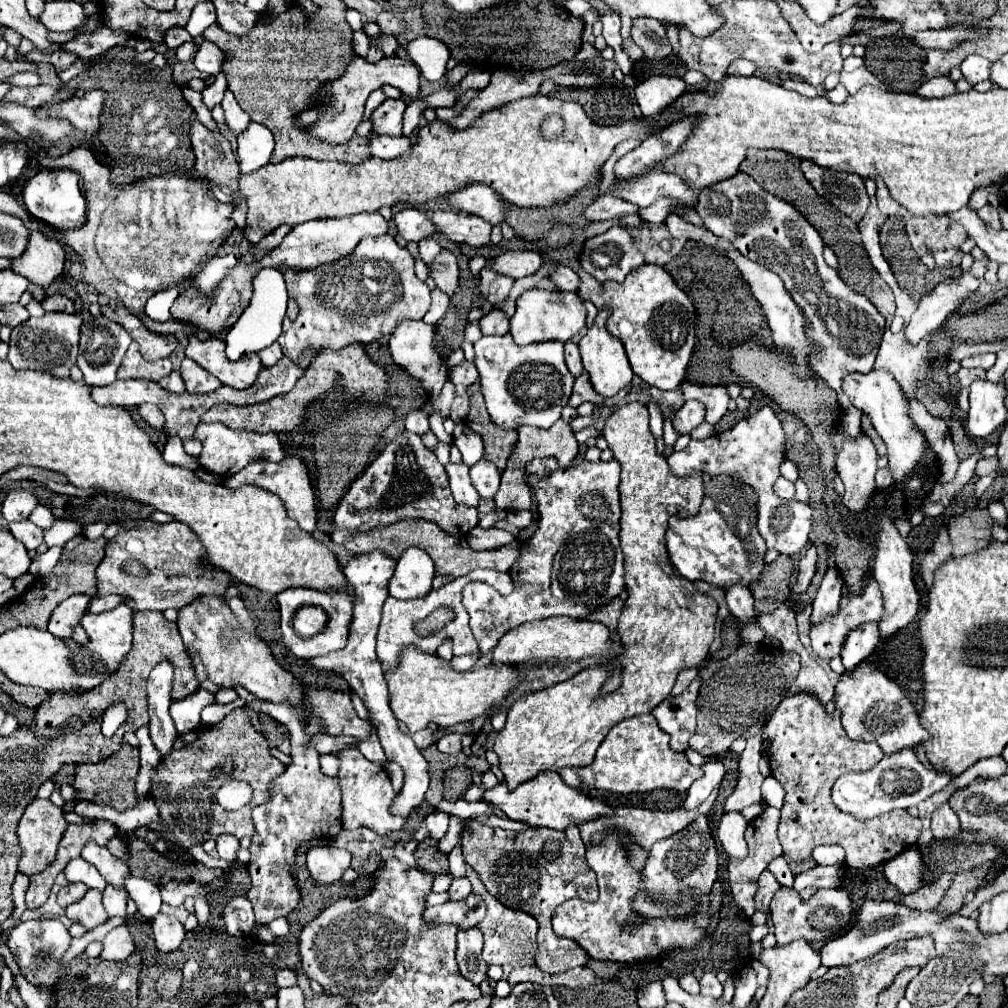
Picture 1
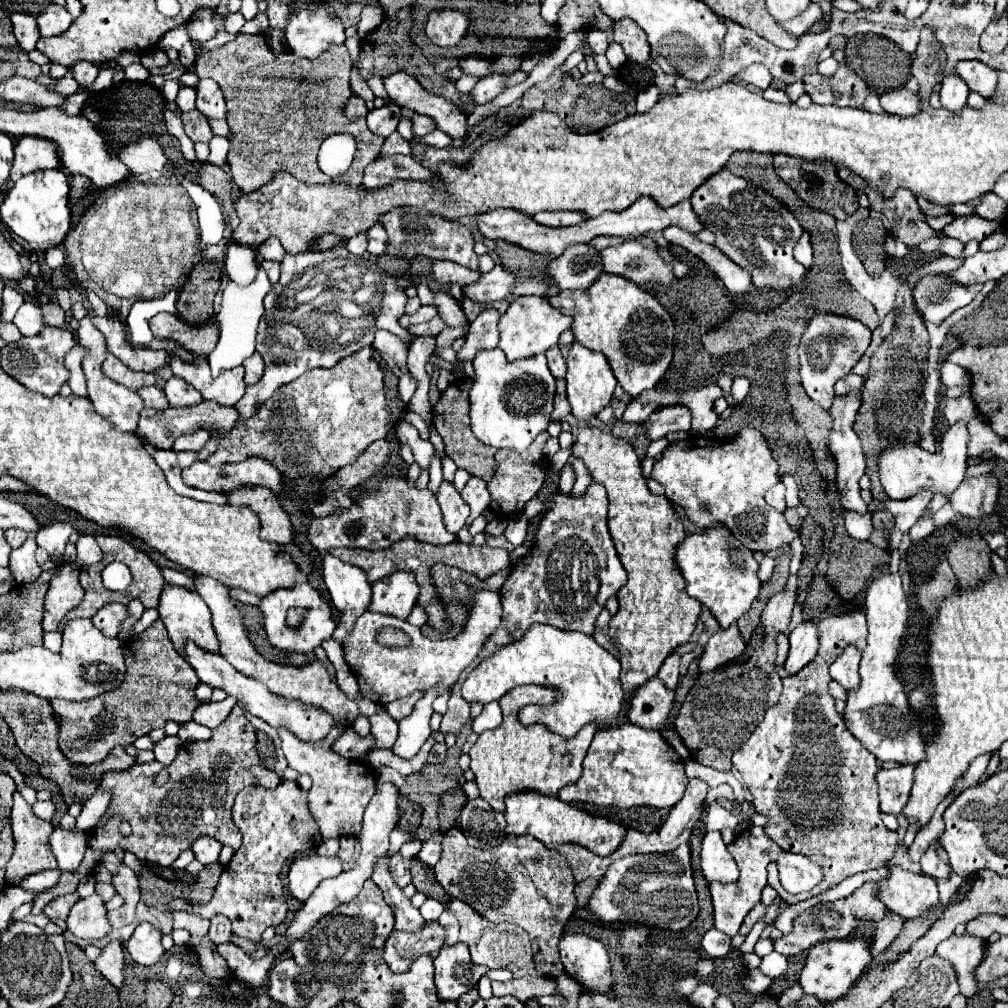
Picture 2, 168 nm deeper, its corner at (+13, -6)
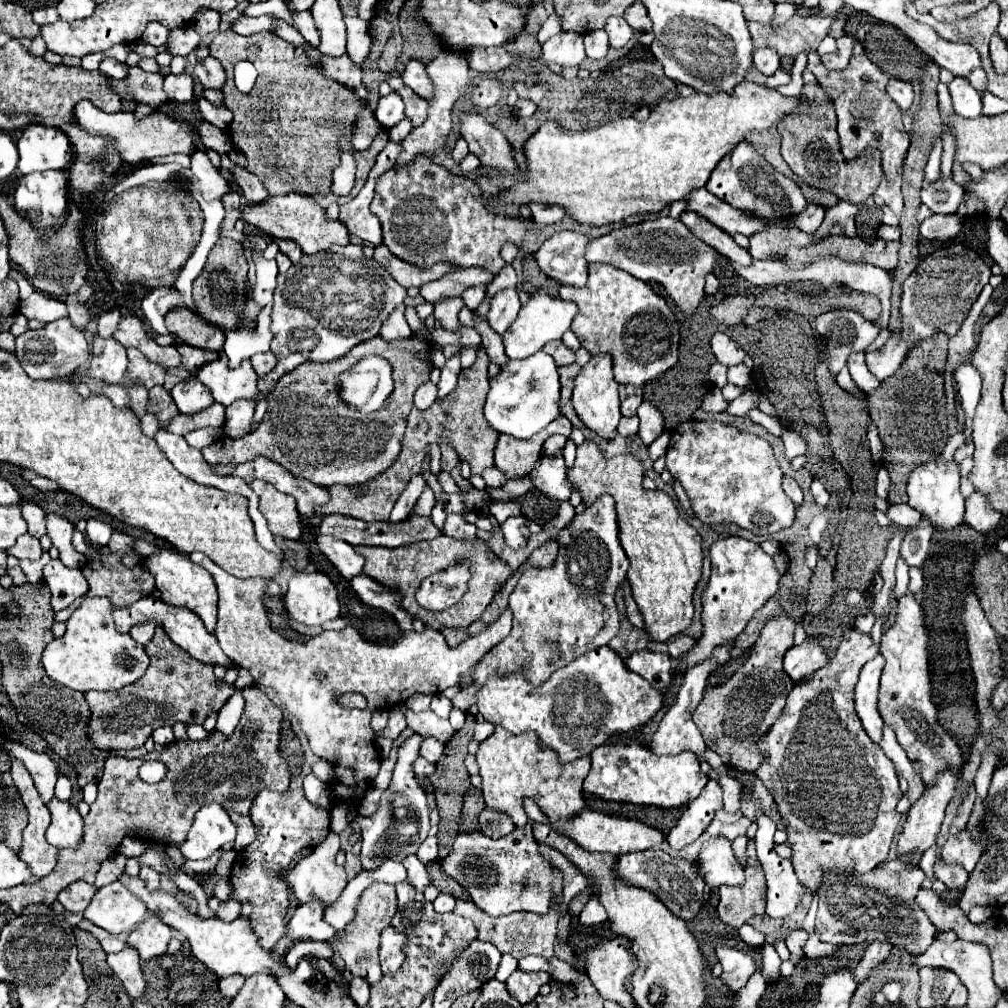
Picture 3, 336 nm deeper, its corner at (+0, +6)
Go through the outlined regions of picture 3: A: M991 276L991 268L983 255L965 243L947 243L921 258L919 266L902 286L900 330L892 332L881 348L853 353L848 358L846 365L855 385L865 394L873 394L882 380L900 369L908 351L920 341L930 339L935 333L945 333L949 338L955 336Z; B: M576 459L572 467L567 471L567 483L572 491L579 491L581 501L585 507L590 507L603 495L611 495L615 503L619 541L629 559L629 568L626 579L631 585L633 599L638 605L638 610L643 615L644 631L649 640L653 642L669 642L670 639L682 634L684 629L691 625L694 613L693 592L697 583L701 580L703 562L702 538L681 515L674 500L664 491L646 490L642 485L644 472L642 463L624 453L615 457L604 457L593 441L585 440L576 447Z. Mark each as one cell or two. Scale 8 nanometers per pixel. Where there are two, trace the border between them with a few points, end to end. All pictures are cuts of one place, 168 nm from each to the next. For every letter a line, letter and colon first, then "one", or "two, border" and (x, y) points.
A: two, border (865, 352), (865, 365), (880, 381)
B: one

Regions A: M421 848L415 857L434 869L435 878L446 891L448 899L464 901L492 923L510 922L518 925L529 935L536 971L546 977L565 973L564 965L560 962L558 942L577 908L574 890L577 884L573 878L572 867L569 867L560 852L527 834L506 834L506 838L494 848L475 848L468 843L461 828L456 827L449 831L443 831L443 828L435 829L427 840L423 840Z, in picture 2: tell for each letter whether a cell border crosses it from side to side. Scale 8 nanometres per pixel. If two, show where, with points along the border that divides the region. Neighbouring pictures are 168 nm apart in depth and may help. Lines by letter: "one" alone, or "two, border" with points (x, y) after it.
A: two, border (445, 831), (441, 840), (442, 849), (433, 867)

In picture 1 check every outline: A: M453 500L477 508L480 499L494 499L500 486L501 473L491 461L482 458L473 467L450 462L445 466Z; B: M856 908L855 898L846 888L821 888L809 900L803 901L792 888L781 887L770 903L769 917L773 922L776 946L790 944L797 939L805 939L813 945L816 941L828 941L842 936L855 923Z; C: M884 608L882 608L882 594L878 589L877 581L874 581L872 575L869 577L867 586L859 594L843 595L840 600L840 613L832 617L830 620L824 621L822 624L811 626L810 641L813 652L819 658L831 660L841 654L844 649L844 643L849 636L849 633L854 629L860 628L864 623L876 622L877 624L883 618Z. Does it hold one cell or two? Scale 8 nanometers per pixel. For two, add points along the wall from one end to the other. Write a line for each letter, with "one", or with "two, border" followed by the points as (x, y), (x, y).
A: two, border (470, 468), (469, 477), (472, 485), (482, 497)
B: one
C: one

